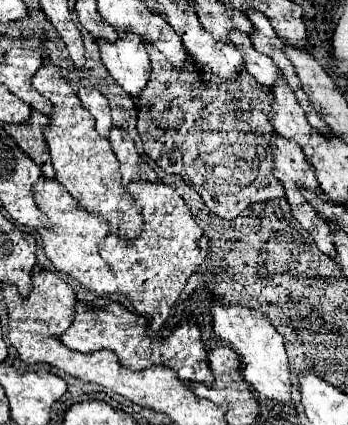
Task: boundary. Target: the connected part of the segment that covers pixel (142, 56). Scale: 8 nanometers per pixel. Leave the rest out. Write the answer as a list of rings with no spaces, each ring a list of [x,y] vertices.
[[[123,33],[115,43],[99,39],[101,59],[111,77],[133,97],[145,89],[151,75],[147,45],[135,33]]]

